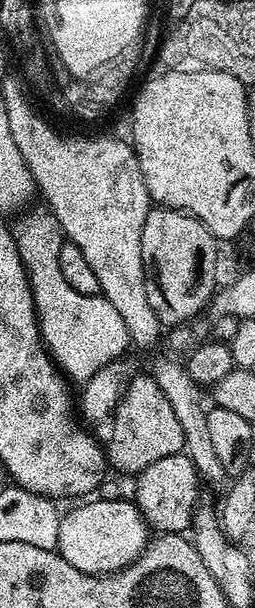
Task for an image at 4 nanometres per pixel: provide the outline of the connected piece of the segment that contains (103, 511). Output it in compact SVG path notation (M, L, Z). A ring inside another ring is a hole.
M96 499L85 500L83 503L77 504L80 505L77 507L77 509L72 509L69 511L69 513L65 512L63 516L61 516L60 526L58 527L58 541L56 549L66 559L66 563L70 563L70 567L78 567L78 571L82 571L83 573L99 573L101 575L105 573L116 573L118 572L118 570L124 569L127 565L130 564L131 561L136 561L138 559L138 555L140 554L140 552L143 551L146 546L148 546L148 542L150 540L150 530L148 528L148 525L144 521L143 515L140 514L140 509L131 500L128 501L92 501L92 500Z

